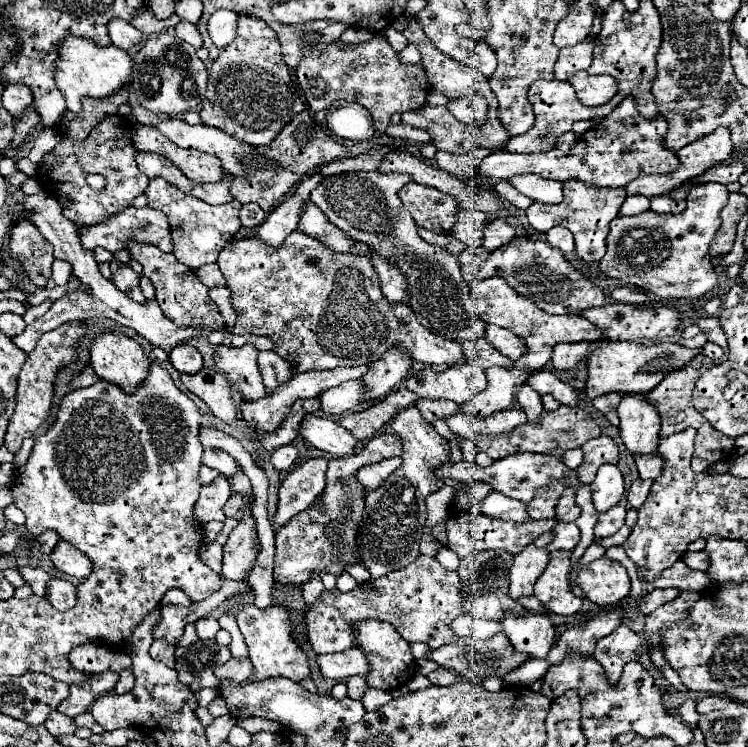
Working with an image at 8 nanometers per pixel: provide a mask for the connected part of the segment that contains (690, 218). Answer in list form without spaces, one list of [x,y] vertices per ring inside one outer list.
[[[720,183],[696,185],[688,191],[686,209],[680,215],[656,215],[644,211],[632,217],[616,217],[610,223],[608,251],[598,267],[606,277],[642,287],[662,299],[702,297],[716,285],[708,245],[720,227],[720,211],[728,201],[728,189]]]

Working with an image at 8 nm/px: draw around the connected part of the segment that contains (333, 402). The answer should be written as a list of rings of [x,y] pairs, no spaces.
[[[344,381],[338,387],[332,387],[324,393],[320,393],[320,411],[326,415],[342,415],[356,405],[362,403],[364,397],[364,385],[358,381]]]

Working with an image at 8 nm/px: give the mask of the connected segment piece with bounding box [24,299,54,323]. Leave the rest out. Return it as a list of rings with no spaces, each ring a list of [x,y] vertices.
[[[46,299],[44,303],[40,303],[40,305],[36,305],[36,307],[26,309],[26,313],[24,313],[24,321],[26,321],[26,323],[34,323],[38,317],[42,317],[42,315],[50,309],[50,305],[52,305],[52,303],[54,303],[52,299]]]

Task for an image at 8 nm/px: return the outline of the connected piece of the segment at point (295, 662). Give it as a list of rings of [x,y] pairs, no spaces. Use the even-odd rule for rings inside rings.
[[[242,605],[237,612],[237,623],[250,649],[250,661],[254,665],[254,675],[244,683],[252,683],[256,679],[262,681],[268,677],[286,677],[300,683],[302,679],[310,677],[308,659],[292,639],[290,615],[284,607],[270,607],[266,611],[258,611],[254,605]]]

